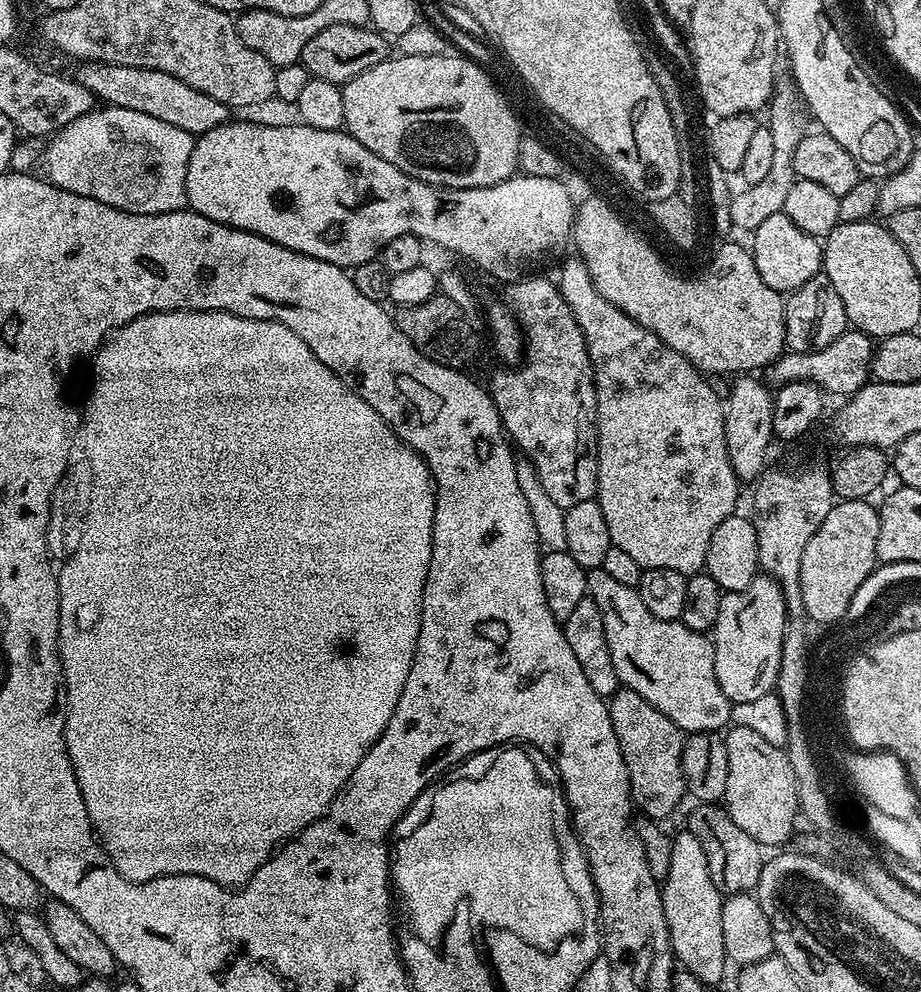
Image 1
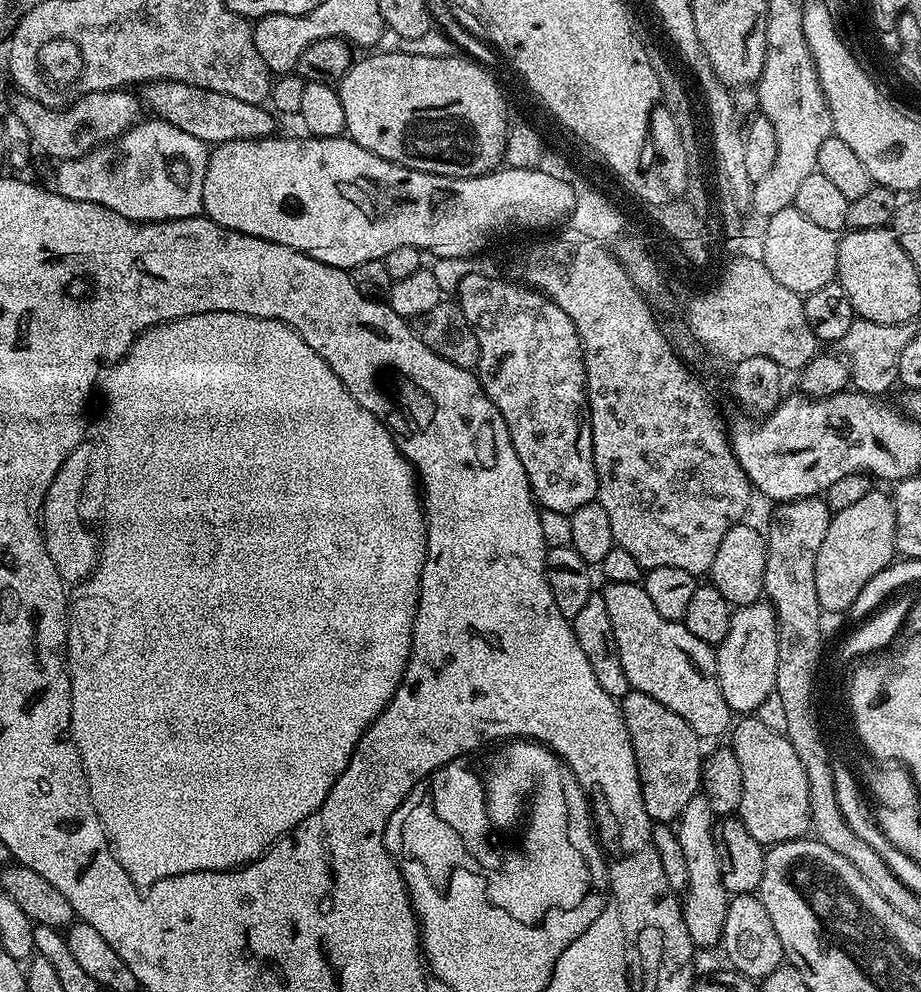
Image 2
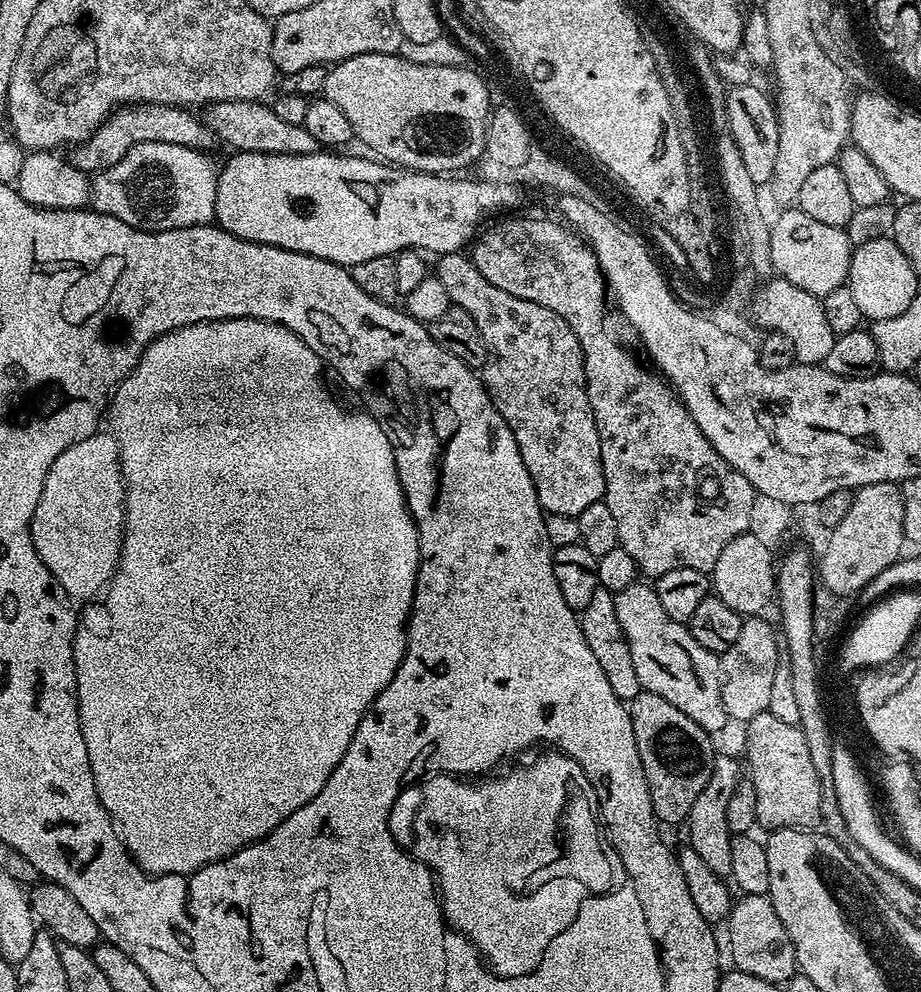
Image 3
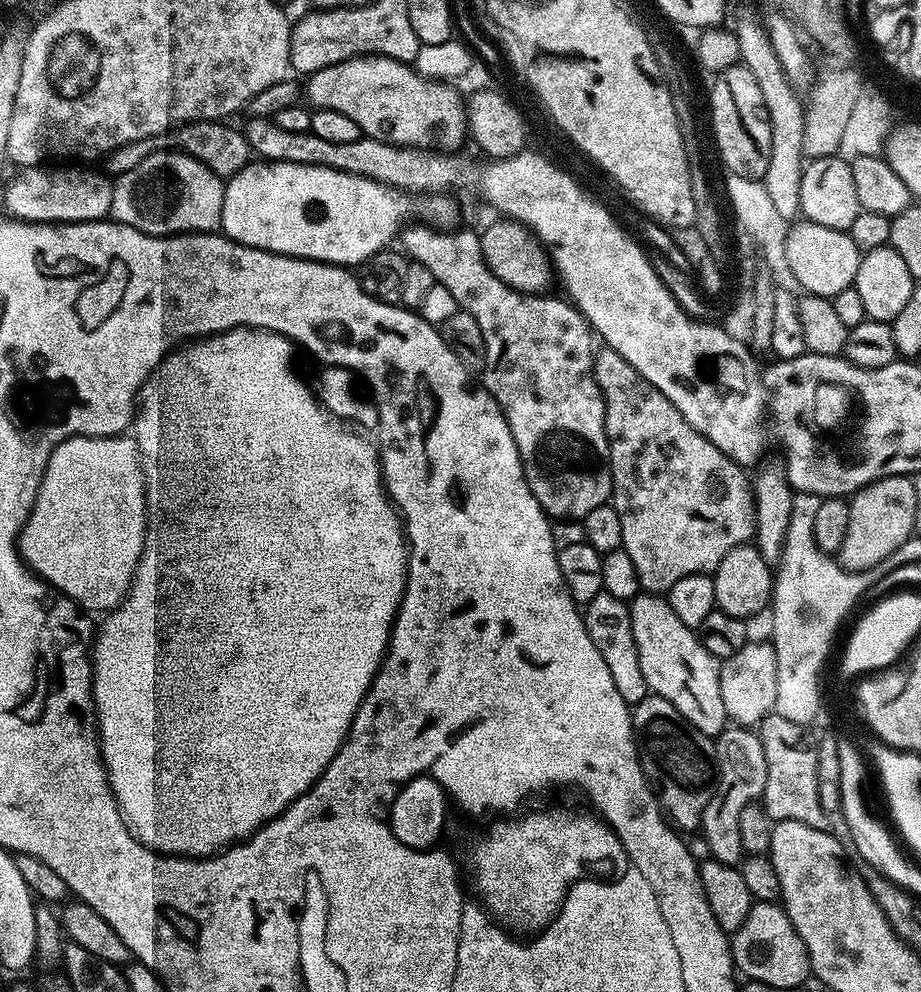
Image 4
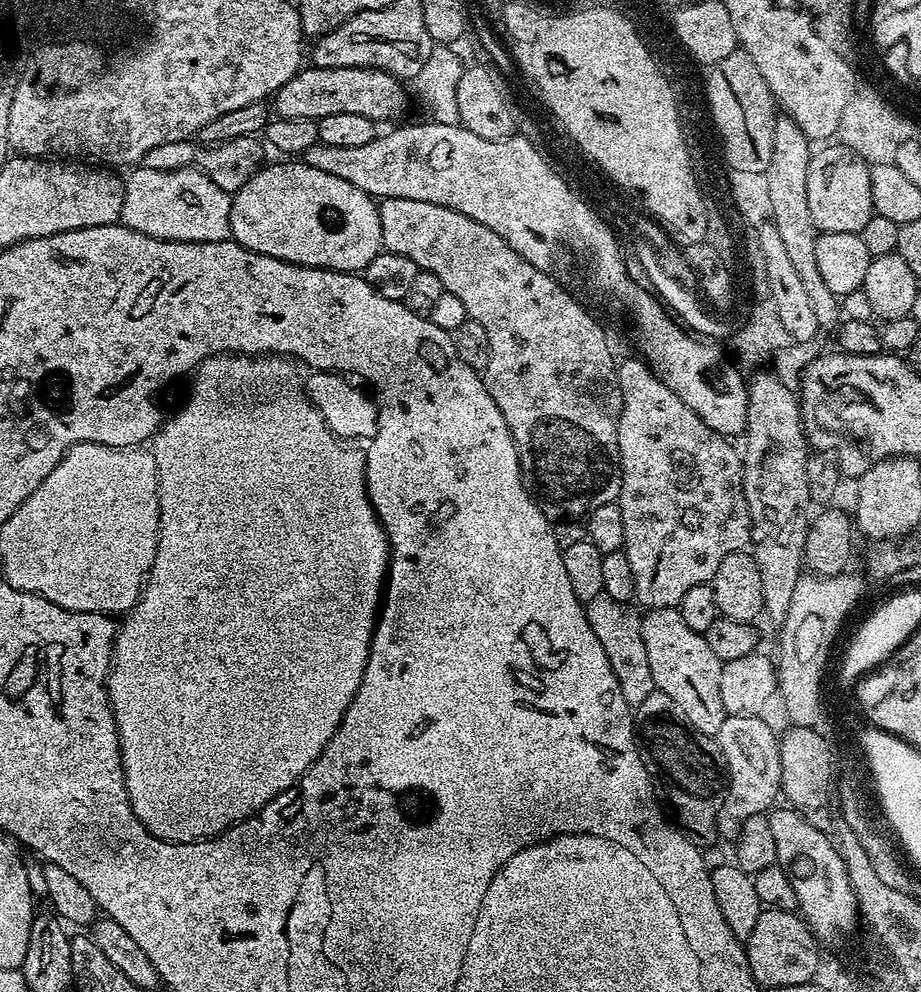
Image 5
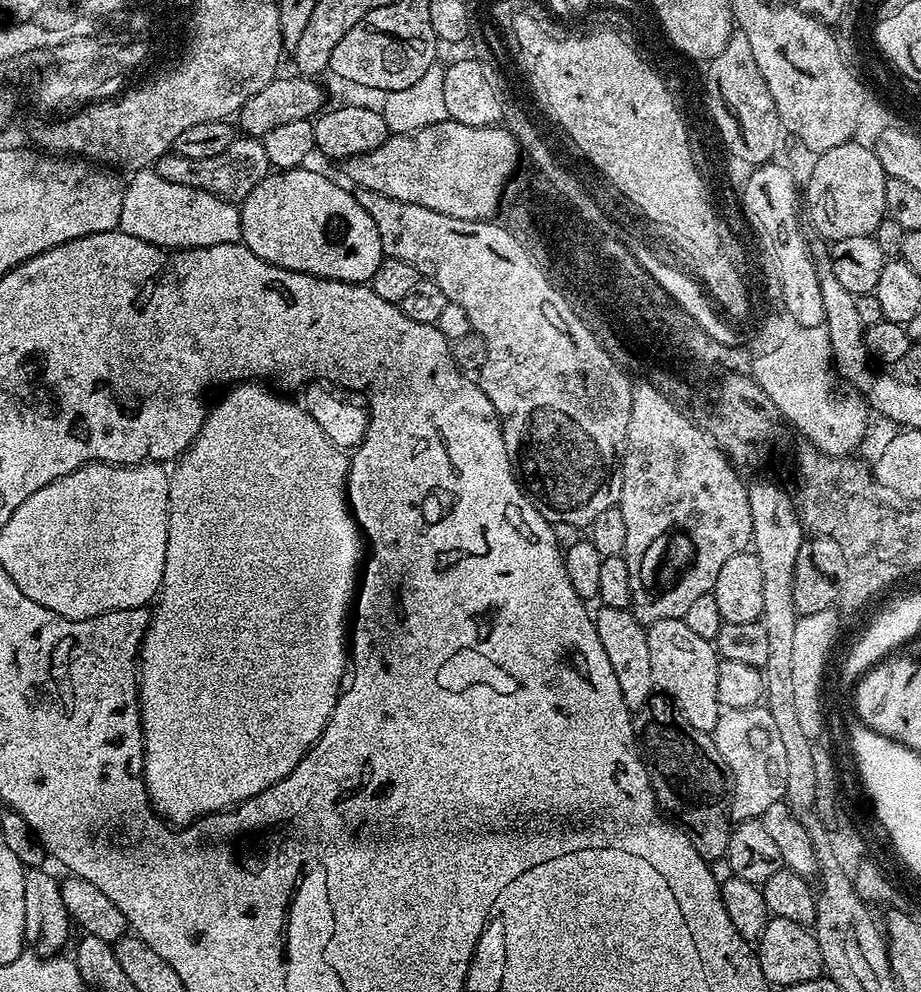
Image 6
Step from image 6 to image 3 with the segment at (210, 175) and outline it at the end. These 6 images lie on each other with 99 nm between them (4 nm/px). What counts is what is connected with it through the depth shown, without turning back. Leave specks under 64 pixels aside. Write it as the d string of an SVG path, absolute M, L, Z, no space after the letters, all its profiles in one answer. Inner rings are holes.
M138 104L117 110L100 124L89 140L83 144L75 145L71 149L70 163L78 170L89 174L95 174L122 162L126 154L134 146L142 142L170 142L197 148L199 152L208 154L212 147L218 144L216 135L210 130L210 126L190 113L187 107L174 104Z

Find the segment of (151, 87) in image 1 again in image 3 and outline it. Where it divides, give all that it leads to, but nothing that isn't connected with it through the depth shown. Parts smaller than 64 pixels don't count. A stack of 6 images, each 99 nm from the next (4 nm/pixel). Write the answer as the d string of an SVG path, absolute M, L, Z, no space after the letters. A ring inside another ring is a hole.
M260 100L214 102L203 109L202 119L210 126L217 141L226 143L236 152L261 152L262 154L310 154L321 151L320 145L303 124L285 122L274 110Z

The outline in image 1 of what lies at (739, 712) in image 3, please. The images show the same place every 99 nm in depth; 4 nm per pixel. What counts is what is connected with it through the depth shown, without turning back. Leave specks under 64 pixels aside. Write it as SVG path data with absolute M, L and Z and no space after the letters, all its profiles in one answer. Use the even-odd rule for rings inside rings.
M757 574L741 592L724 592L718 622L710 633L714 646L714 674L722 694L733 704L754 702L776 687L782 662L784 633L789 625L788 607L779 584L767 574Z

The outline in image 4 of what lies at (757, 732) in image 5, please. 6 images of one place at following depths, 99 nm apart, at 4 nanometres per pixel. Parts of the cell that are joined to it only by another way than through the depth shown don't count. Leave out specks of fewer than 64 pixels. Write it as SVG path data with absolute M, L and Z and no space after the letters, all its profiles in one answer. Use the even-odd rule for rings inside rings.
M728 726L715 737L716 758L718 761L718 779L716 787L702 814L699 831L704 832L704 840L708 843L711 859L733 866L741 863L745 855L742 846L742 834L738 830L738 822L742 819L742 810L764 795L766 786L766 754L762 754L762 742L759 735L748 726Z

